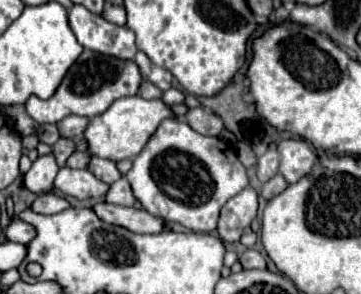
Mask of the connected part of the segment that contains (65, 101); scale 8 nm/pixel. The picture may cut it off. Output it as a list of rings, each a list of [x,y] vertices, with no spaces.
[[[85,49],[73,67],[63,77],[61,85],[49,99],[39,99],[31,95],[25,103],[25,111],[39,123],[59,123],[67,115],[81,115],[81,117],[95,117],[103,113],[115,99],[125,95],[137,95],[139,83],[143,81],[137,65],[133,61],[121,61],[109,55],[101,55],[95,51]]]

